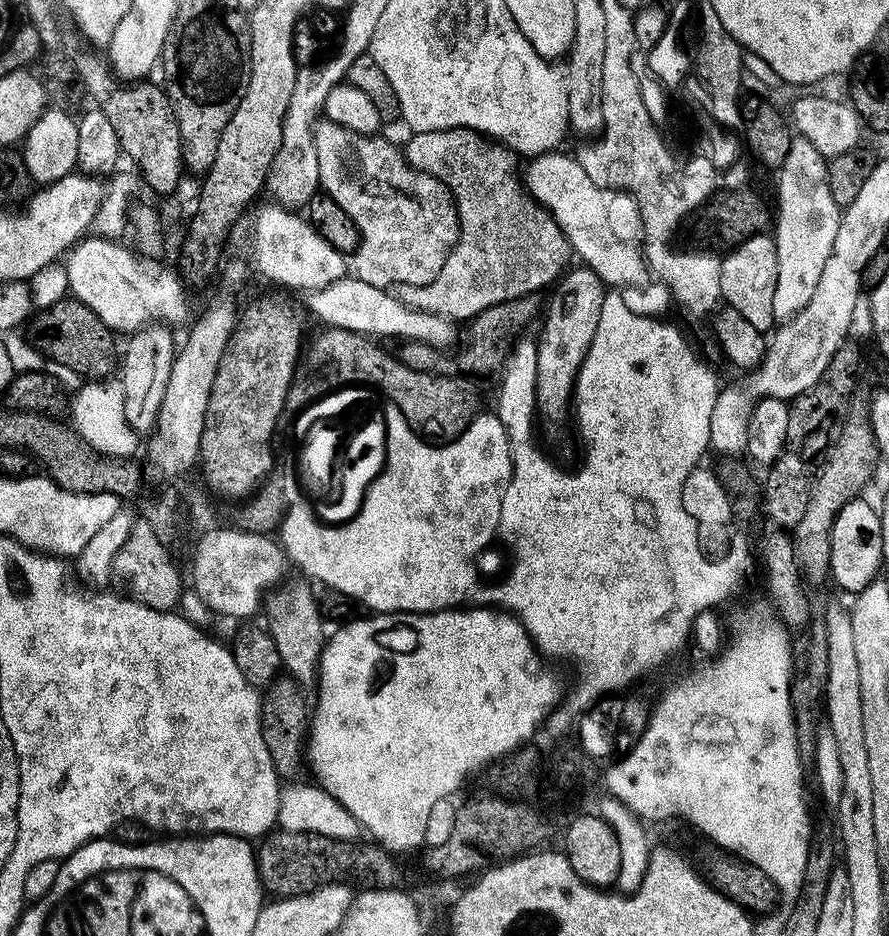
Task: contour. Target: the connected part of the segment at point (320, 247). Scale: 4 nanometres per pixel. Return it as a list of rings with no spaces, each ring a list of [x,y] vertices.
[[[282,206],[264,208],[256,216],[256,268],[268,280],[311,292],[347,275],[345,253],[334,250],[305,218]]]

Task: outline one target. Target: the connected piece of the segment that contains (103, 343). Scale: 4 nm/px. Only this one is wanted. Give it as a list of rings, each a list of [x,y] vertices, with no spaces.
[[[65,298],[54,302],[50,306],[39,309],[27,321],[28,340],[33,349],[39,352],[41,357],[53,360],[53,365],[68,368],[77,377],[88,376],[89,381],[99,382],[113,375],[112,367],[118,364],[118,348],[116,352],[116,340],[111,328],[107,328],[80,300]]]

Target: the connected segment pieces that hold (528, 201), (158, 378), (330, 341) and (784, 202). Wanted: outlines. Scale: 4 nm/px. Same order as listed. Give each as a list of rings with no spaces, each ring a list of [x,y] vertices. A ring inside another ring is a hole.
[[[470,128],[412,132],[409,137],[408,145],[402,148],[405,160],[419,172],[429,172],[451,190],[456,200],[456,213],[460,215],[460,237],[438,278],[428,284],[393,284],[390,289],[392,297],[407,308],[417,308],[419,312],[443,316],[452,322],[468,322],[487,307],[531,292],[540,292],[560,278],[562,271],[569,267],[568,240],[559,222],[529,194],[521,177],[520,180],[516,177],[517,157],[511,148],[493,142]]]
[[[145,326],[127,337],[128,349],[122,352],[124,414],[125,422],[137,434],[148,434],[155,429],[173,357],[178,351],[177,345],[172,345],[172,332],[173,329],[168,326]]]
[[[331,326],[325,327],[322,330],[324,331],[313,340],[309,352],[307,349],[306,355],[302,360],[302,372],[305,372],[311,378],[295,379],[289,386],[285,402],[285,407],[289,411],[296,410],[302,407],[304,403],[314,399],[320,390],[320,384],[316,380],[324,379],[325,386],[328,388],[333,387],[332,389],[335,389],[337,386],[362,386],[366,383],[369,384],[369,387],[377,388],[379,392],[386,394],[386,398],[391,398],[394,401],[398,406],[398,410],[410,414],[419,435],[432,442],[447,442],[456,439],[476,419],[478,415],[476,400],[466,389],[460,388],[459,382],[461,383],[461,381],[459,379],[451,376],[438,376],[435,372],[410,370],[410,366],[403,364],[391,351],[387,352],[386,349],[379,348],[376,345],[379,343],[373,337],[364,336],[360,332],[351,332],[345,328],[333,328]]]
[[[801,136],[791,139],[787,154],[777,174],[778,216],[774,218],[772,237],[778,256],[778,278],[774,282],[772,319],[783,322],[803,310],[814,296],[814,286],[822,278],[822,270],[833,250],[842,209],[831,197],[828,184],[828,163],[810,141]]]

